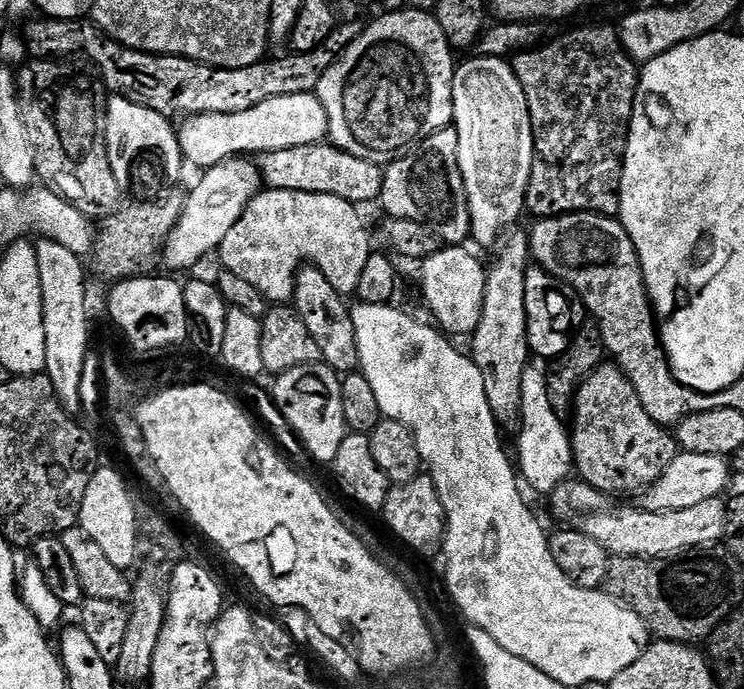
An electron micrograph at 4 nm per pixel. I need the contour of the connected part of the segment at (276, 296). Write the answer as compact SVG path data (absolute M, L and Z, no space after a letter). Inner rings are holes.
M277 188L261 190L253 196L242 218L234 222L230 234L226 234L219 246L218 257L224 263L223 271L238 274L238 278L258 286L264 297L276 306L284 306L291 301L292 292L296 289L296 273L305 265L322 270L322 274L330 278L330 286L334 286L334 290L338 290L345 298L351 297L358 282L362 282L362 270L366 270L366 262L374 251L374 245L368 241L368 228L360 212L357 205L334 194L291 192Z

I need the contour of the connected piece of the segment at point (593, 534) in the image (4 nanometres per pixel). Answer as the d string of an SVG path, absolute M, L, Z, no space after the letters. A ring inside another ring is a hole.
M720 498L701 502L690 509L670 512L646 512L639 506L610 511L585 515L582 531L612 556L641 556L643 560L667 560L693 550L707 549L704 548L707 544L719 545L724 538L728 517L728 505Z

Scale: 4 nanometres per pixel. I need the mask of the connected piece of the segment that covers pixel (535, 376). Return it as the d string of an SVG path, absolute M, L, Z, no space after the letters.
M536 366L527 368L522 378L520 419L523 427L525 429L528 427L532 433L528 436L528 445L520 452L519 475L525 481L528 479L538 491L545 492L545 494L551 493L557 484L566 480L569 475L567 472L573 471L572 442L565 421L550 406L548 381L545 373L539 372Z

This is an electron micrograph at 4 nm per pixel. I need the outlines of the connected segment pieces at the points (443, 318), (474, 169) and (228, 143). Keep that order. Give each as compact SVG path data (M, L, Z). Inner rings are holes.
M464 246L443 247L422 264L424 273L420 276L420 284L424 287L424 300L434 312L435 323L450 336L468 336L475 332L485 302L487 269L466 249Z
M476 56L471 58L463 65L457 67L456 76L452 80L452 105L454 106L454 114L452 119L454 127L458 134L458 166L460 173L464 179L466 186L466 194L468 195L468 209L470 210L470 222L472 223L471 239L477 240L482 247L491 249L493 245L499 241L500 237L517 223L516 220L520 215L525 215L526 201L528 199L528 183L532 177L532 163L536 157L534 150L534 138L532 137L532 123L530 122L530 110L526 102L526 94L522 90L522 82L518 82L516 71L512 69L511 63L507 59L499 56Z
M311 92L306 94L290 94L270 98L266 102L258 102L245 112L236 114L202 114L201 116L190 116L179 125L178 135L180 138L180 151L184 153L185 161L199 170L207 170L220 164L225 160L243 157L246 152L259 154L262 152L273 152L274 150L290 150L294 146L306 146L307 144L321 143L328 134L328 119L322 102Z

